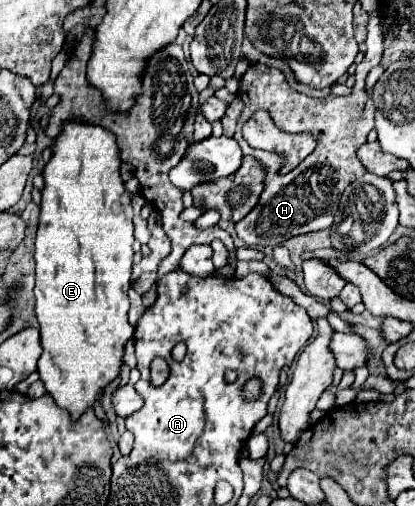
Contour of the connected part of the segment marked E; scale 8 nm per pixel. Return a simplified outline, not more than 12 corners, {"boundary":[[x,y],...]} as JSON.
{"boundary":[[68,123],[36,235],[40,381],[72,421],[120,375],[132,207]]}

